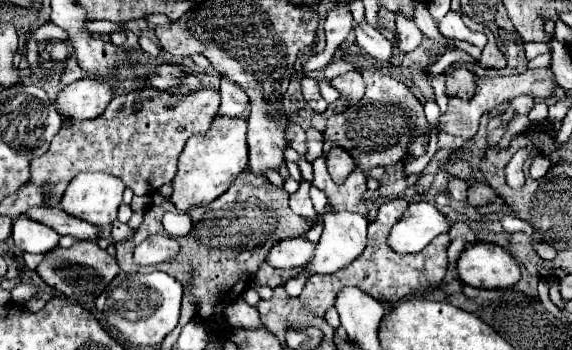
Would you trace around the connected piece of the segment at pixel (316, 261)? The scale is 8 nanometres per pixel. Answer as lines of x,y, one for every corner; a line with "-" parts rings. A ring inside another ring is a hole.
337,210
337,212
325,214
323,234
321,234
321,238
315,246
313,258
307,262
307,266
297,276
293,276
285,284
287,294
299,296
307,278
313,276
313,274
331,274
331,272
345,268
345,264
351,264
361,254
361,250
365,248
365,242
367,242
367,220
361,214
353,214
353,212
347,212
347,210

